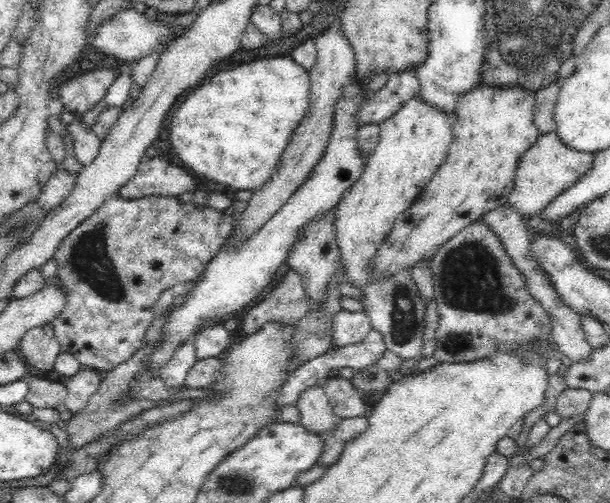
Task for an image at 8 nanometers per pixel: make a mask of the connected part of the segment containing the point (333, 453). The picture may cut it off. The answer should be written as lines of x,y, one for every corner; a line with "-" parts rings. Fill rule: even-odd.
366,417
345,418
337,421
337,425
324,436
324,452
322,452
317,466
333,466
337,460
340,460
346,443
363,433
368,425

